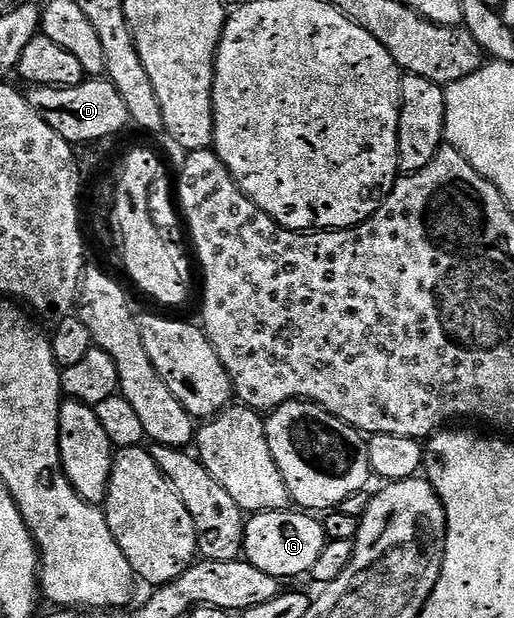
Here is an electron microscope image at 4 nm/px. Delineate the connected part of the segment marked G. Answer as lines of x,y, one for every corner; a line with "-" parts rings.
306,511
253,514
247,520
242,544
245,560
279,579
309,574
313,564
323,560
322,552
328,540
325,527
314,517
317,516

